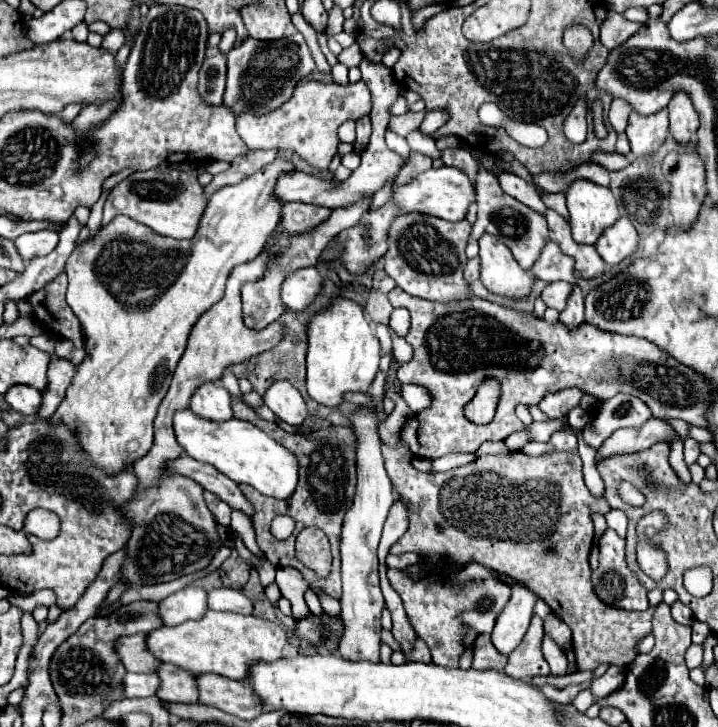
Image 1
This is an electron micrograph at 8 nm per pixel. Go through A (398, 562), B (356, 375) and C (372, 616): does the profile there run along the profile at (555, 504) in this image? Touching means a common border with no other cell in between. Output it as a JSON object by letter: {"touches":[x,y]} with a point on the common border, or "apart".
{"A":{"touches":[407,552]},"B":"apart","C":{"touches":[386,471]}}

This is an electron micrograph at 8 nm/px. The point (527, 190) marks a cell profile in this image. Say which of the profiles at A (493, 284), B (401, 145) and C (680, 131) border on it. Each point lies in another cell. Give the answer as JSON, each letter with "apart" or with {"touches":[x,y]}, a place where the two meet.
{"A":"apart","B":"apart","C":"apart"}

